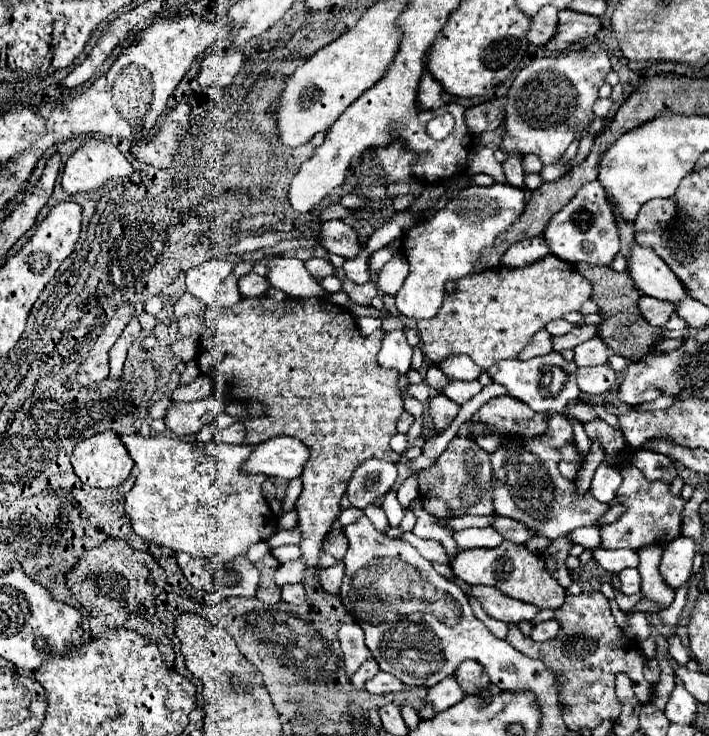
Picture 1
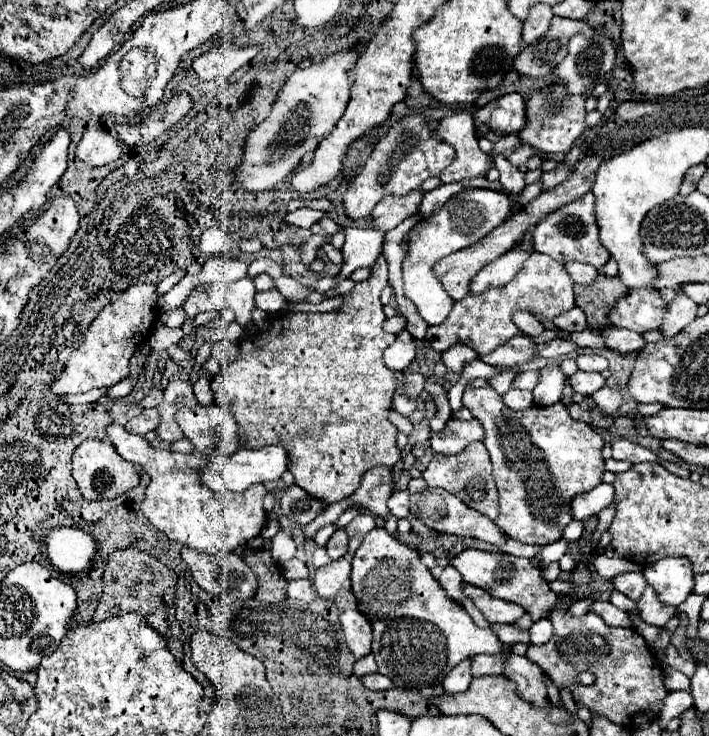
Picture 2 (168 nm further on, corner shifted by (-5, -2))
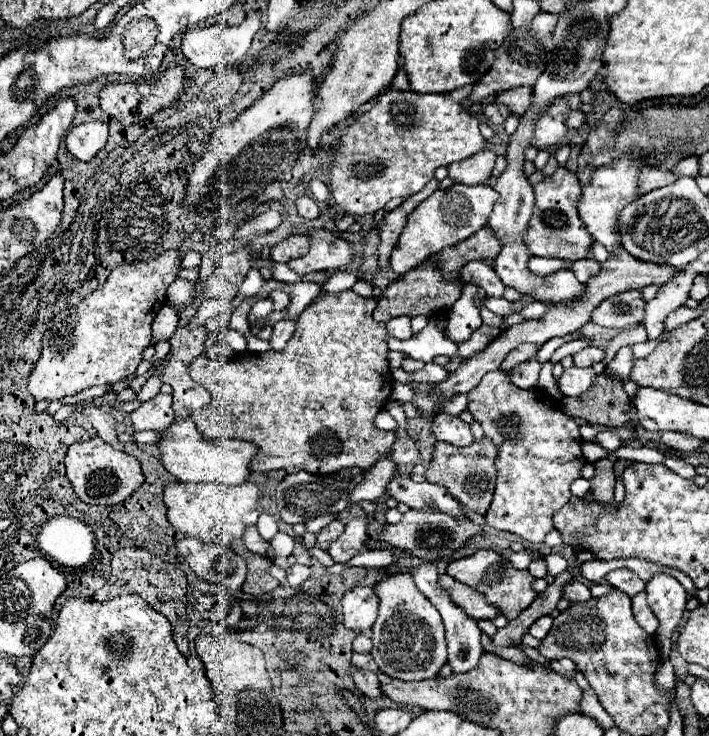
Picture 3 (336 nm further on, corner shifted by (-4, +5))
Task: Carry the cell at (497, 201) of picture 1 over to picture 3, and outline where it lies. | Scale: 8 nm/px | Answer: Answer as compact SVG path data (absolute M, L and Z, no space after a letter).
M454 184L446 190L436 190L432 196L428 196L420 206L416 206L408 214L408 222L400 234L400 242L390 256L392 270L402 276L408 270L426 262L438 250L458 244L466 240L470 234L478 232L482 226L488 224L488 216L496 200L498 200L498 192L486 184L478 184L478 186Z

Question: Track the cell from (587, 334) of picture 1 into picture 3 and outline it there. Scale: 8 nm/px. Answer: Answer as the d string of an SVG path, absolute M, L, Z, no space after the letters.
M522 344L522 346L514 348L514 350L504 358L504 362L500 364L500 370L506 370L506 372L512 370L512 368L518 366L520 362L528 360L530 356L534 356L538 350L540 350L540 346L530 346L530 344Z

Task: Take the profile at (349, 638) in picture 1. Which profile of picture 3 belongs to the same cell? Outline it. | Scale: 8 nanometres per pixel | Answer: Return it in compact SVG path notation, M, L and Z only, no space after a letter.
M358 584L350 588L342 598L342 608L348 630L368 632L378 614L378 596L374 594L374 586Z

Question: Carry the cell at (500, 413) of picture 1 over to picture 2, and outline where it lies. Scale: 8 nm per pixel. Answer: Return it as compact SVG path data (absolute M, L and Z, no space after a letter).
M451 419L443 433L431 437L431 449L433 453L439 455L457 455L469 443L483 439L485 439L485 431L479 419L471 419L471 421Z

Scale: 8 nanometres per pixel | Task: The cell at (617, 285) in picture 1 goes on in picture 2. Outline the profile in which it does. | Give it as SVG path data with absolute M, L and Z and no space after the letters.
M599 273L589 285L575 285L575 303L587 313L587 323L593 331L601 331L611 327L609 313L611 305L615 305L621 297L625 297L629 289L621 283L621 279Z

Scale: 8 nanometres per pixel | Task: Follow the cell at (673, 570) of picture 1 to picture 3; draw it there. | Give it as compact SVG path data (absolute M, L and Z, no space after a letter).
M656 574L648 586L648 606L658 618L658 640L660 640L660 656L668 658L672 650L672 634L680 626L684 610L686 610L686 590L684 586L668 576L668 574Z

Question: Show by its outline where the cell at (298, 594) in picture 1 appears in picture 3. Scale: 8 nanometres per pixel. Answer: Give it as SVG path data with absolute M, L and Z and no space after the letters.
M294 564L294 566L290 566L290 568L286 570L286 582L288 582L290 586L302 584L308 576L310 576L310 570L308 570L308 566L302 566L302 564Z

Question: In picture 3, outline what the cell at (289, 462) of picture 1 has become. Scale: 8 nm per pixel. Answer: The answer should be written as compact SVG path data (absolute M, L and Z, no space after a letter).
M174 418L174 422L162 432L160 460L172 476L182 482L218 482L218 484L242 484L250 476L250 460L256 454L256 446L242 440L210 440L198 432L192 418Z

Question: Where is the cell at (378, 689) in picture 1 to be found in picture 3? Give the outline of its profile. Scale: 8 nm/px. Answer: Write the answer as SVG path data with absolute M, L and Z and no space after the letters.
M354 652L352 654L352 664L360 666L360 668L368 668L372 672L378 672L378 666L376 666L376 662L374 662L374 658L370 654L358 654L358 652Z

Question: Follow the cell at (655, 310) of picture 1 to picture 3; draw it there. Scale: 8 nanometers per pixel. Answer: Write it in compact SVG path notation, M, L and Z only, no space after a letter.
M628 290L602 300L594 312L592 322L606 328L628 328L636 326L644 318L644 300L640 290Z

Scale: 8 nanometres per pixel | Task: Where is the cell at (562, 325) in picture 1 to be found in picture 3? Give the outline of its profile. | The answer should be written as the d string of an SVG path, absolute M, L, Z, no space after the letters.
M486 296L484 302L482 302L490 312L498 314L498 316L510 316L510 302L506 298L492 298L492 296Z

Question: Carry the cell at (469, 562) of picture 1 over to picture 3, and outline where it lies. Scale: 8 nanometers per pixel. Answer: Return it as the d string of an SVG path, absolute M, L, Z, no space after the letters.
M480 550L474 556L462 558L462 560L454 560L448 564L446 574L450 574L452 578L456 578L458 582L474 588L476 592L480 592L488 604L496 606L500 610L500 614L504 614L508 620L514 620L522 610L526 610L534 598L538 596L530 586L534 582L534 576L528 570L518 570L514 568L506 558L502 558L500 554L492 552L492 550Z

